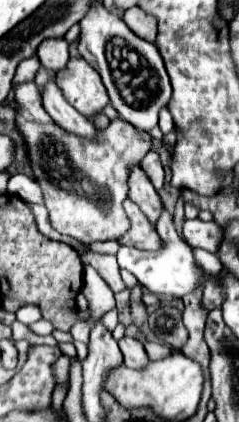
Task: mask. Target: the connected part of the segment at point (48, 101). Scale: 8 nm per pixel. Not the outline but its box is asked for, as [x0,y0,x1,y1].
[43,82,99,138]

